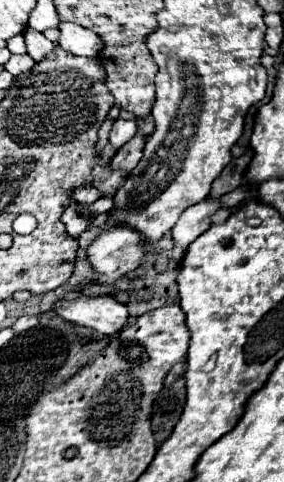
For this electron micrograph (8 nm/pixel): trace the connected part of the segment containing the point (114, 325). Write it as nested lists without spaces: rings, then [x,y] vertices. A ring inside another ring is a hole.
[[[97,297],[97,299],[75,299],[75,301],[61,301],[55,305],[55,311],[59,317],[63,317],[65,321],[73,323],[73,325],[81,325],[81,327],[87,327],[91,331],[97,331],[105,337],[115,337],[123,327],[129,325],[129,313],[127,313],[127,305],[115,301],[113,297]]]

